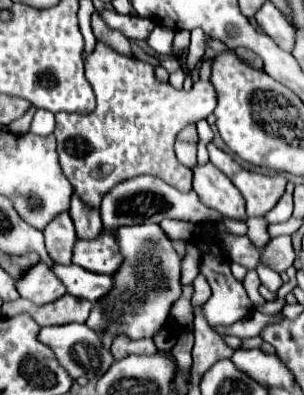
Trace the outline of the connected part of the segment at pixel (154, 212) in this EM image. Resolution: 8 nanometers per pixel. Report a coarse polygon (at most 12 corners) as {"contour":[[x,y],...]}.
{"contour":[[156,176],[122,182],[100,205],[106,230],[222,222],[198,194]]}

